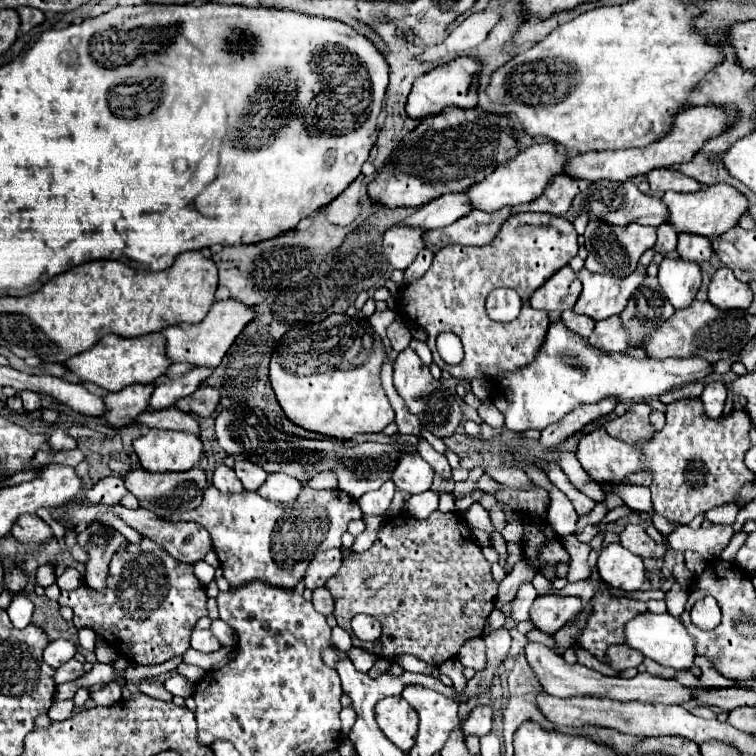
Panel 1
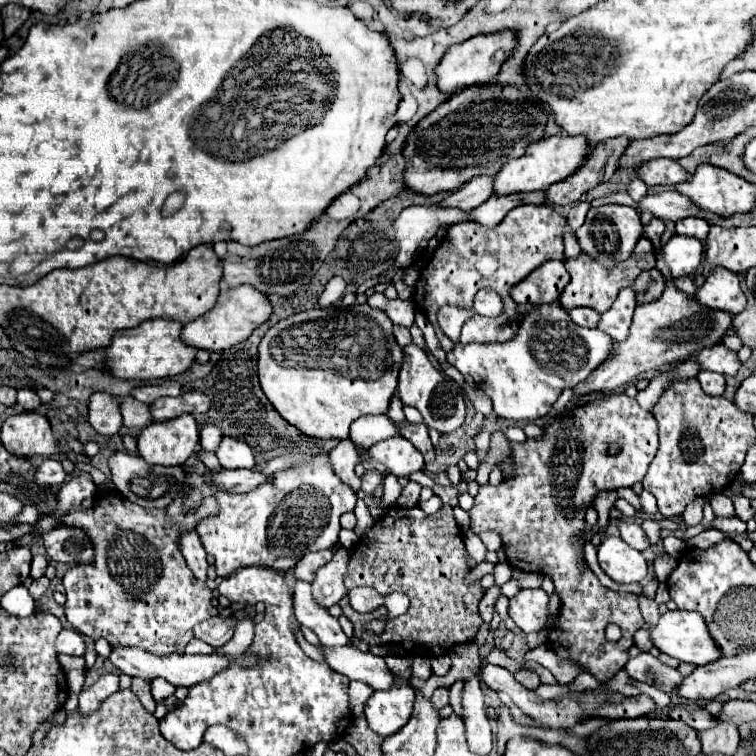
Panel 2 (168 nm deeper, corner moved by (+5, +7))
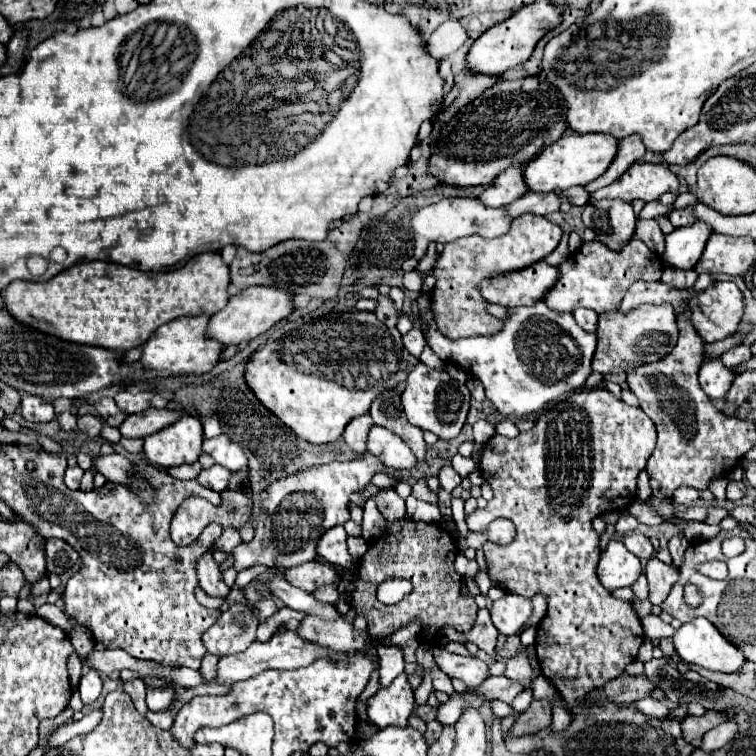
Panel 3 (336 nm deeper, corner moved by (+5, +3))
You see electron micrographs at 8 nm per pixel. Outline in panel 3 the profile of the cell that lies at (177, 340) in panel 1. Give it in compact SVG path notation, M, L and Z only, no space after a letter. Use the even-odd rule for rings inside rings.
M249 287L249 289L243 289L239 295L233 295L227 307L209 319L207 337L213 341L219 341L223 347L245 345L253 341L257 335L265 333L277 321L285 319L291 311L293 311L293 305L291 305L289 293L281 293L279 289L269 289L269 287Z

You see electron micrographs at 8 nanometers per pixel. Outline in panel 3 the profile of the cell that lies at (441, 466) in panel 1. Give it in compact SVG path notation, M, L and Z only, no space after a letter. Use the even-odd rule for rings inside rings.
M385 391L381 397L377 397L377 401L373 401L373 421L375 425L381 425L399 435L419 461L425 459L427 443L423 439L423 431L407 421L401 399L395 391Z

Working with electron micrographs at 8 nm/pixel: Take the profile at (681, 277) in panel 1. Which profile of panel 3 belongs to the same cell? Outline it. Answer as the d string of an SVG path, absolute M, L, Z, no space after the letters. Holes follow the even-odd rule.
M701 223L675 229L665 237L663 259L677 269L693 269L703 253L709 235L711 229Z

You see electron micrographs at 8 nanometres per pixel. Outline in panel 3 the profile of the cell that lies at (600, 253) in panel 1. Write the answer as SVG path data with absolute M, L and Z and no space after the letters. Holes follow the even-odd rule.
M603 199L585 205L583 223L595 231L595 239L611 251L621 251L635 235L635 213L631 203Z

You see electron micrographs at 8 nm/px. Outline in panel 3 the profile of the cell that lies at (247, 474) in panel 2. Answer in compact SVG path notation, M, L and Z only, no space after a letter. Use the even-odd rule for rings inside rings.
M213 465L211 469L203 469L197 475L197 481L203 487L209 487L209 489L213 489L217 493L223 493L225 489L231 487L231 473L229 473L229 469L221 467L221 465Z

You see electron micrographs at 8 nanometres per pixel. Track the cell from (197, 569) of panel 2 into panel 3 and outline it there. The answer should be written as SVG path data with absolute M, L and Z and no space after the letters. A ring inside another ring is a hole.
M209 551L205 555L201 555L197 561L197 579L199 579L201 589L207 595L225 597L229 593L229 587L223 583L223 575L219 573L219 565L215 563L215 559Z

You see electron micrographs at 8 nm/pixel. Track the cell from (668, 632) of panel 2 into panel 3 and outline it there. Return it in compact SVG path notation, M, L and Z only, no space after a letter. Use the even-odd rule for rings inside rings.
M703 617L681 625L671 639L677 655L685 663L693 663L709 671L735 673L745 663L743 653L725 641L715 625Z

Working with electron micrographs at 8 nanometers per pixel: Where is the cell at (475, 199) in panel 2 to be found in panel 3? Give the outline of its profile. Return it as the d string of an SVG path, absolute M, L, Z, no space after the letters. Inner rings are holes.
M509 167L491 185L487 185L477 199L487 207L503 207L509 201L521 197L525 191L527 189L521 181L521 167Z

